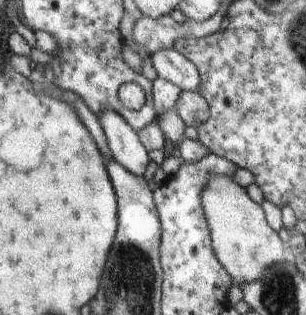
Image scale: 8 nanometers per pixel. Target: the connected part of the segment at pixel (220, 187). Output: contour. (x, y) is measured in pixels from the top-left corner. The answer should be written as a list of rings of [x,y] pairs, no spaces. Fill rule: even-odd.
[[[212,176],[203,190],[202,199],[215,255],[220,264],[232,273],[232,280],[256,282],[263,272],[289,258],[286,244],[270,228],[261,205],[256,204],[247,189],[230,176]]]

